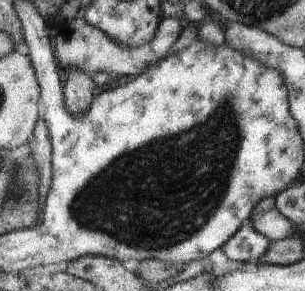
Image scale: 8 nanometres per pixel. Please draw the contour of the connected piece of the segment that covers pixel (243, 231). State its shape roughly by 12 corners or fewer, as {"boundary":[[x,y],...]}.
{"boundary":[[244,222],[221,249],[227,259],[254,263],[269,247]]}

